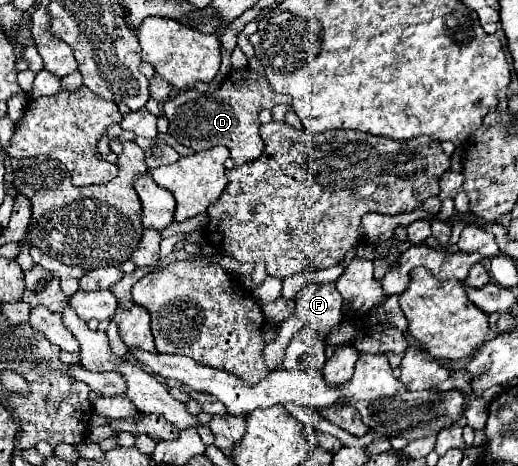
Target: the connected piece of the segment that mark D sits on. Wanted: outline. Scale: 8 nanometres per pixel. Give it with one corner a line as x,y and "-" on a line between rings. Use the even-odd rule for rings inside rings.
244,67
228,73
222,87
212,93
200,93
196,89
180,91
176,97
162,103
162,113
170,123
170,135
194,151
204,151
216,145
230,149
234,165
244,165
258,159
264,151
264,141
258,137
258,113
266,107
290,103
286,94
274,93
272,87
254,69

